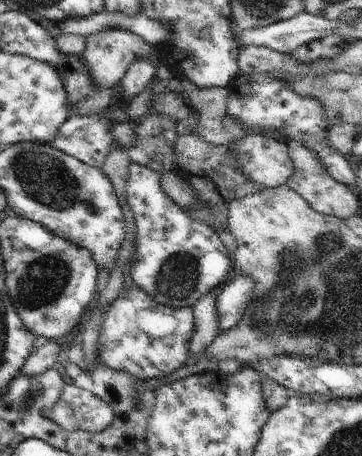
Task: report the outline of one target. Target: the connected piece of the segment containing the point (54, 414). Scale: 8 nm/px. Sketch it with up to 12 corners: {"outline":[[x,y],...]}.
{"outline":[[65,385],[49,411],[67,432],[98,433],[112,408],[91,391]]}

